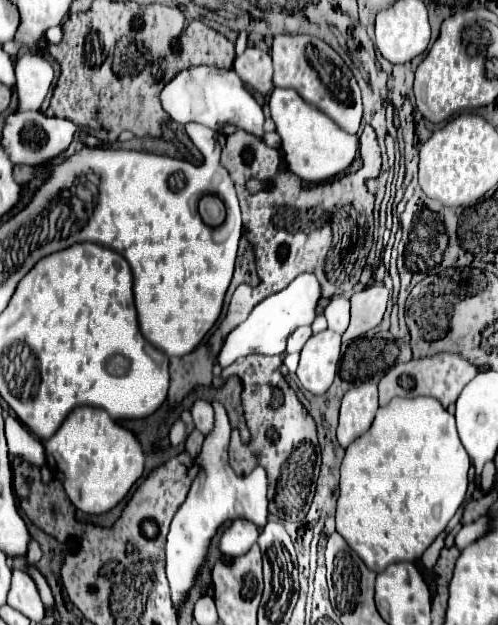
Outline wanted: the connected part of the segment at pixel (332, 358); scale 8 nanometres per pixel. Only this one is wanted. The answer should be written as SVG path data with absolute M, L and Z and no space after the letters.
M326 329L312 335L300 353L300 365L296 371L302 387L314 395L326 393L336 377L340 357L338 333Z

